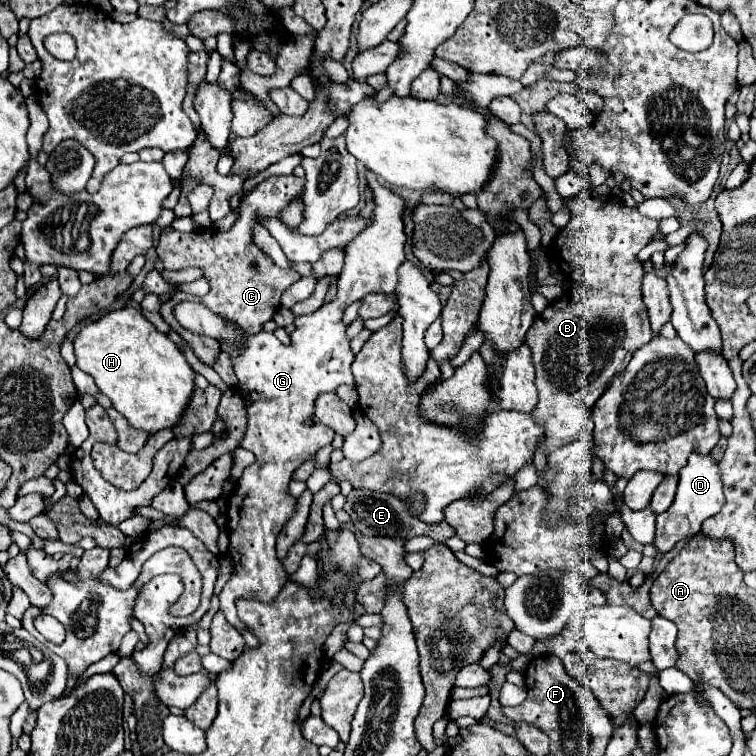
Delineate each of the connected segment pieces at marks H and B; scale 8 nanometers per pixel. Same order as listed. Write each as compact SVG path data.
M132 306L112 310L84 326L74 338L74 354L76 366L96 380L100 392L112 400L130 426L150 434L174 426L194 392L194 370L178 346Z
M572 196L566 200L570 210L570 222L562 228L552 244L546 248L552 262L570 278L574 286L564 291L561 300L554 300L548 308L536 316L536 322L526 334L526 342L532 348L532 364L536 368L536 386L540 402L534 410L536 420L546 428L548 438L574 438L588 420L590 410L618 376L632 354L652 340L648 330L648 318L644 318L642 280L644 270L636 254L650 242L652 234L658 232L658 220L642 216L636 208L628 208L620 198L580 198Z

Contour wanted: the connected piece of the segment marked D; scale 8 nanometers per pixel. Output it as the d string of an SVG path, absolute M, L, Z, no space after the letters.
M694 452L688 456L688 464L678 472L678 492L672 502L672 506L656 516L656 542L654 546L660 552L668 552L674 548L676 542L692 538L696 532L700 532L700 526L706 518L720 512L726 498L724 498L724 486L722 486L722 474L720 474L720 462L712 454L700 454Z

